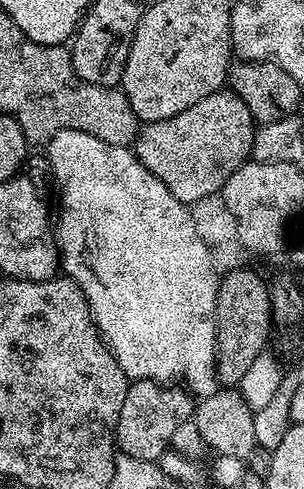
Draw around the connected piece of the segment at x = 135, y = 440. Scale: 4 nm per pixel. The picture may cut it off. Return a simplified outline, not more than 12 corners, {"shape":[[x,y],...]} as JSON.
{"shape":[[129,382],[120,455],[159,460],[194,415],[183,386]]}

